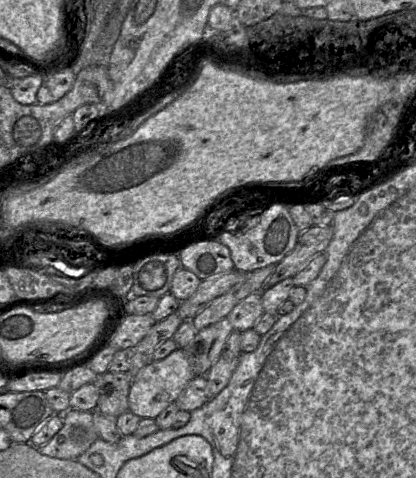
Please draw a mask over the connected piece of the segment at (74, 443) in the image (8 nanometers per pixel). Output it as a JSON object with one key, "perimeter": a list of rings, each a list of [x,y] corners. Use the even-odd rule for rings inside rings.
{"perimeter":[[[70,408],[62,418],[61,429],[46,444],[38,446],[38,450],[41,454],[58,459],[76,459],[99,438],[93,423],[93,411]]]}

